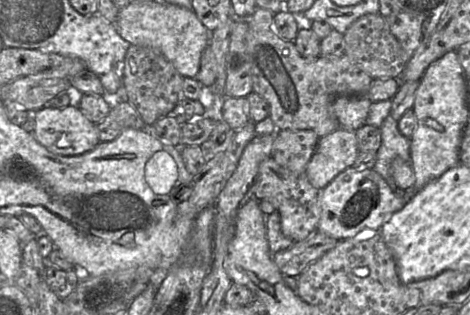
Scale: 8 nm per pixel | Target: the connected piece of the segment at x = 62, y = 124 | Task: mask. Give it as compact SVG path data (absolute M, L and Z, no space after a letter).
M75 97L73 104L70 106L67 106L65 108L45 106L42 109L37 110L33 114L35 119L35 130L33 132L33 135L40 143L40 145L42 145L53 154L63 156L82 155L92 150L100 143L97 125L91 122L82 112L82 110L77 106L77 104L75 103Z

